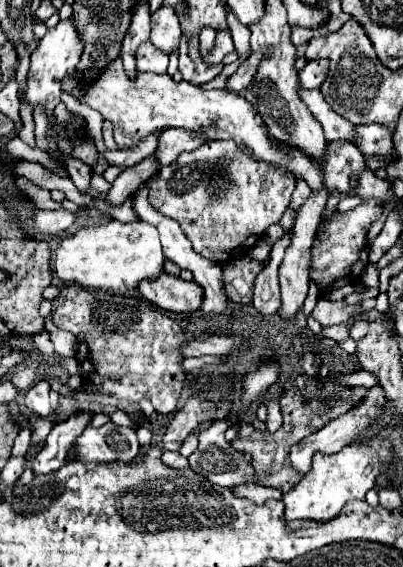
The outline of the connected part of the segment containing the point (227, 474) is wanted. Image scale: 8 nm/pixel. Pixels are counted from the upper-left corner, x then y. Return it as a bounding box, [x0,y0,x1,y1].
[188,419,256,487]

